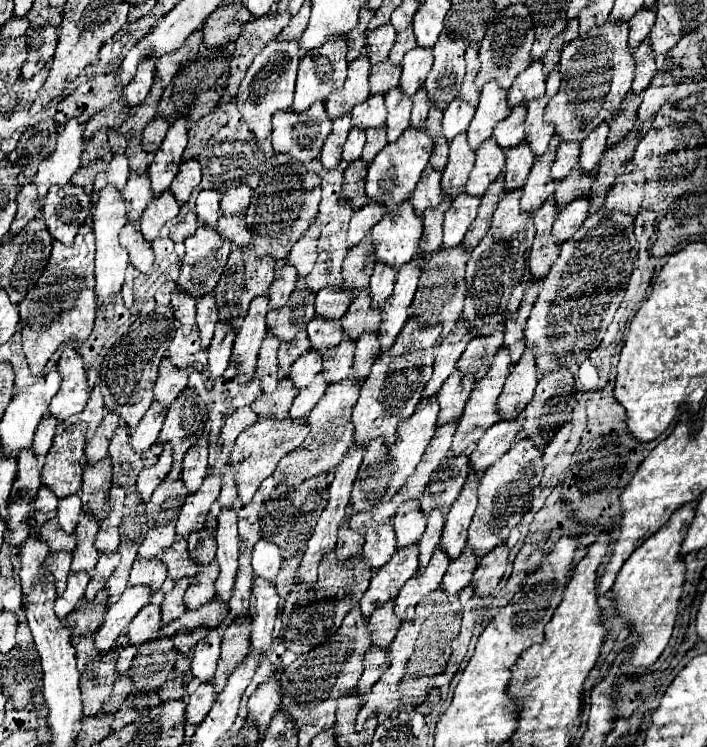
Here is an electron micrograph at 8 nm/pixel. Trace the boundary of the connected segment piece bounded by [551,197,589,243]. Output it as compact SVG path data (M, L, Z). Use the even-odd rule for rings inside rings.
M581 197L581 199L571 201L571 203L559 213L557 221L553 223L551 235L553 235L559 243L565 243L569 237L573 237L573 233L579 231L581 223L583 223L585 217L587 217L587 209L589 209L587 197Z

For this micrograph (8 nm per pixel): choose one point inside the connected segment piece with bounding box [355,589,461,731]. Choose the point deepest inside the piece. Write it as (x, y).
(422, 649)

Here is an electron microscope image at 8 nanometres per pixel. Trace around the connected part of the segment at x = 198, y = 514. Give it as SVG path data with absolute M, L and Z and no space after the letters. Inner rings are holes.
M207 475L201 489L187 497L177 521L177 535L175 535L177 541L189 537L193 531L203 527L209 507L219 495L219 489L221 489L221 479L217 475Z

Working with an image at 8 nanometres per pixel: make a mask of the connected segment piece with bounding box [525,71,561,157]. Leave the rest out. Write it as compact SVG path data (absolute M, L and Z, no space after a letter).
M557 71L551 73L555 79L547 79L547 91L545 97L533 101L527 105L527 117L525 117L525 141L529 143L535 157L541 157L549 145L549 139L553 137L553 125L543 121L543 111L551 97L559 91L561 79L557 77Z

